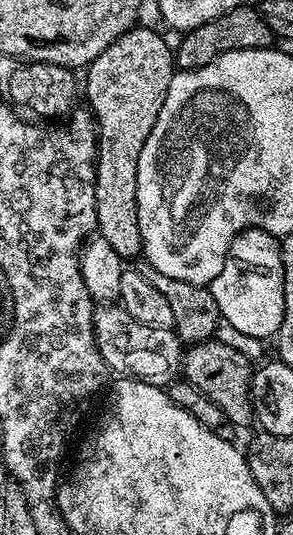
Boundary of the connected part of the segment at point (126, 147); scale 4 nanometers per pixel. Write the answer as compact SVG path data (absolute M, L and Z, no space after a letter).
M136 24L131 29L126 30L120 38L113 40L113 44L109 44L109 48L105 48L105 52L101 52L101 56L97 56L85 68L88 102L86 102L86 105L90 109L92 119L97 123L97 137L95 139L95 207L97 208L97 224L95 225L95 230L98 237L103 238L105 244L109 244L109 248L113 248L113 252L117 252L117 256L124 260L130 260L130 258L135 257L138 259L143 253L141 224L137 220L137 160L141 156L141 148L145 148L145 140L149 140L149 132L153 132L153 124L157 124L157 116L161 112L161 104L165 104L165 92L169 92L169 84L177 73L172 43L167 43L159 33L158 29L151 29Z

